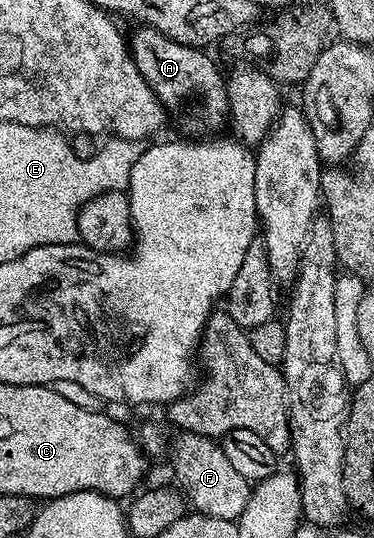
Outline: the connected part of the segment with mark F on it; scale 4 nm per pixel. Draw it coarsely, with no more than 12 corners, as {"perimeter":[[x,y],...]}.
{"perimeter":[[172,437],[167,460],[194,513],[236,522],[251,482],[220,443]]}

